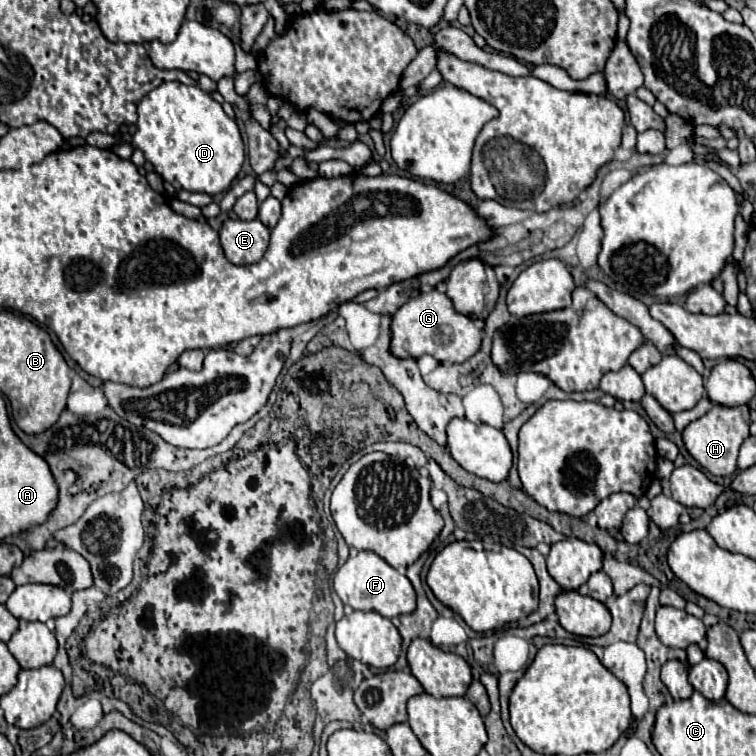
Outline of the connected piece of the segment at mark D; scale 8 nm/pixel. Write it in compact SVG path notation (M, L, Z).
M164 82L142 98L132 140L176 190L220 194L230 188L244 162L244 144L236 122L208 92L180 82Z

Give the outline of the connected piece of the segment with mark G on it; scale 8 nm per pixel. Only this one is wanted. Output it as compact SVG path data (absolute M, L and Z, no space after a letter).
M436 288L428 294L418 294L398 308L390 324L390 352L396 358L418 358L422 354L434 356L438 362L466 362L478 352L482 332L468 316L454 310L450 298Z

